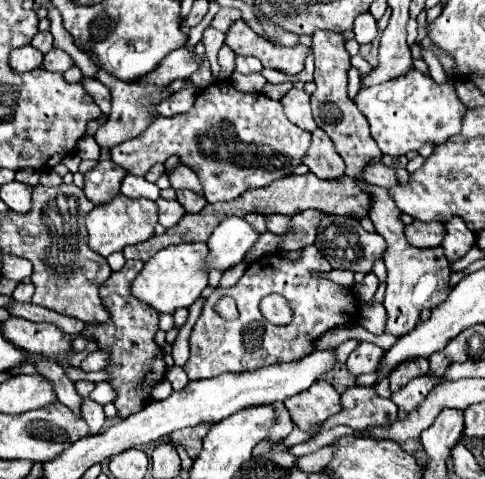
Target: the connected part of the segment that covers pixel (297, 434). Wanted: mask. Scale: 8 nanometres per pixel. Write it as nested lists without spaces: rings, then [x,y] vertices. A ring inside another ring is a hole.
[[[317,425],[309,431],[302,431],[297,426],[295,426],[292,432],[288,435],[288,437],[282,440],[281,443],[286,447],[291,447],[293,445],[306,442],[311,436],[315,435],[320,431],[321,426],[322,425]]]

